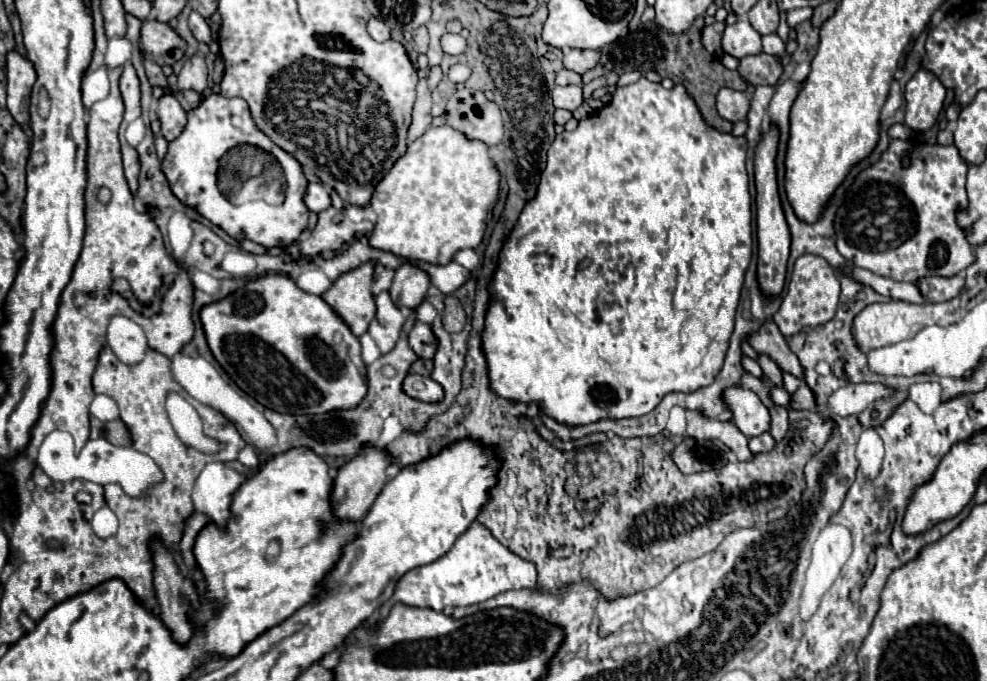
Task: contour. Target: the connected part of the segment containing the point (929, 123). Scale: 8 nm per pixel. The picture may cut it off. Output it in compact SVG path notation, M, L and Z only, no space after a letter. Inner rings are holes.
M921 68L905 86L905 124L913 132L927 132L935 126L943 100L943 84L937 80L937 76Z

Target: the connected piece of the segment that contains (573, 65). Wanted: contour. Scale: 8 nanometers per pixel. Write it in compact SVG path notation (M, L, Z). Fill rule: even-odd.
M565 48L563 54L565 54L563 66L569 68L569 70L573 70L573 72L579 72L579 74L595 68L597 62L599 62L599 52L597 50L589 50L589 48L587 50Z

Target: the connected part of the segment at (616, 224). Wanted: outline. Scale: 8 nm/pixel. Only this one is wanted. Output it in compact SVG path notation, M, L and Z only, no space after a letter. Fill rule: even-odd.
M645 76L635 84L619 86L609 104L605 104L601 112L581 120L577 130L557 134L547 152L547 168L541 174L537 196L525 206L525 212L521 212L517 228L513 228L509 236L509 244L501 250L499 268L493 276L493 304L489 304L483 332L491 388L509 400L539 404L541 412L557 422L579 426L601 418L619 420L643 416L649 414L661 402L661 396L669 392L695 392L697 388L711 384L725 360L743 274L751 260L751 196L745 154L745 136L723 134L709 126L683 84L665 90L661 84L649 82Z

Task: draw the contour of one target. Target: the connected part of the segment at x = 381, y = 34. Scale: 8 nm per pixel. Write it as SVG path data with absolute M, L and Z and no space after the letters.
M375 16L369 18L369 22L367 22L367 30L369 30L371 38L377 40L377 42L385 42L385 40L389 40L389 26L387 26L385 22L377 20Z

